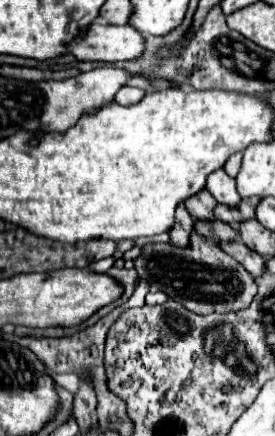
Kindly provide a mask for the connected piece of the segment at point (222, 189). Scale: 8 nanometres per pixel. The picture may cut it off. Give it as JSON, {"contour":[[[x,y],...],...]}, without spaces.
{"contour":[[[218,168],[216,172],[212,172],[212,176],[208,176],[206,188],[208,188],[208,192],[210,192],[220,204],[238,206],[238,202],[240,202],[240,196],[238,196],[238,192],[236,192],[236,182],[234,182],[232,176],[228,176],[228,174],[224,172],[224,168]]]}

